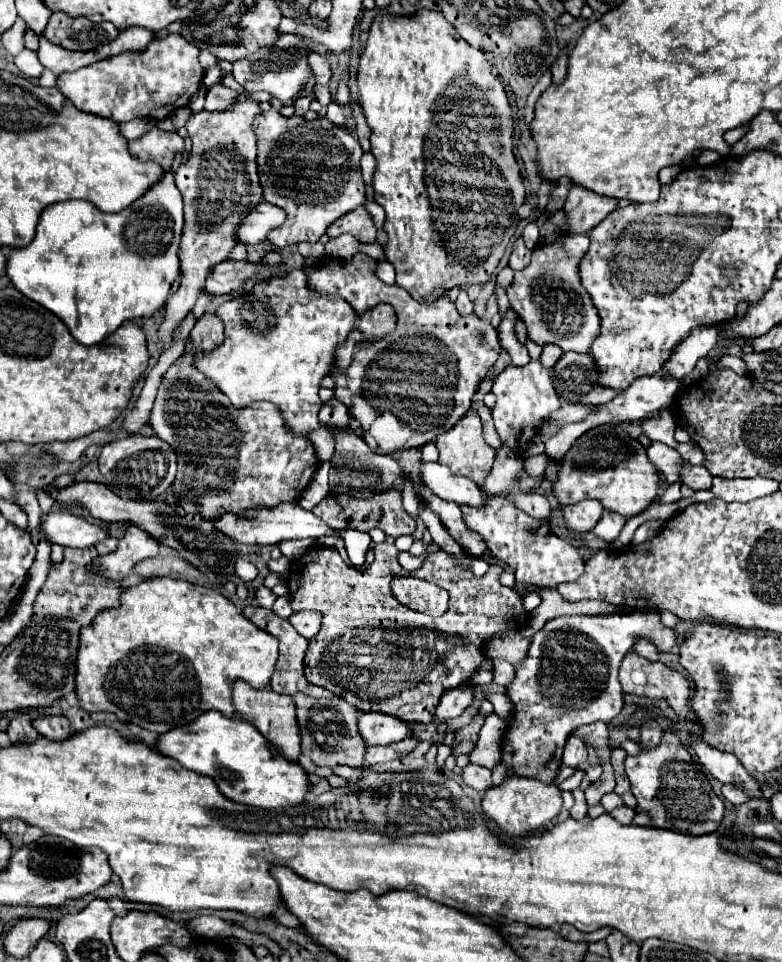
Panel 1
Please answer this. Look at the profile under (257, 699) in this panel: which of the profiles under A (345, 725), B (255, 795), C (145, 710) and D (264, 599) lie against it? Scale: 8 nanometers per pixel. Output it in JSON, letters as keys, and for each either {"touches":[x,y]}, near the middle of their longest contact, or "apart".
{"A":{"touches":[295,713]},"B":{"touches":[266,739]},"C":{"touches":[246,683]},"D":"apart"}

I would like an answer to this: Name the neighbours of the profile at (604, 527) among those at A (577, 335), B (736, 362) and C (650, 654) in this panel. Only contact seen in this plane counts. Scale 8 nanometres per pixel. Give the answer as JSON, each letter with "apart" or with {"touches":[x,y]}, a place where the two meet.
{"A":"apart","B":"apart","C":"apart"}

